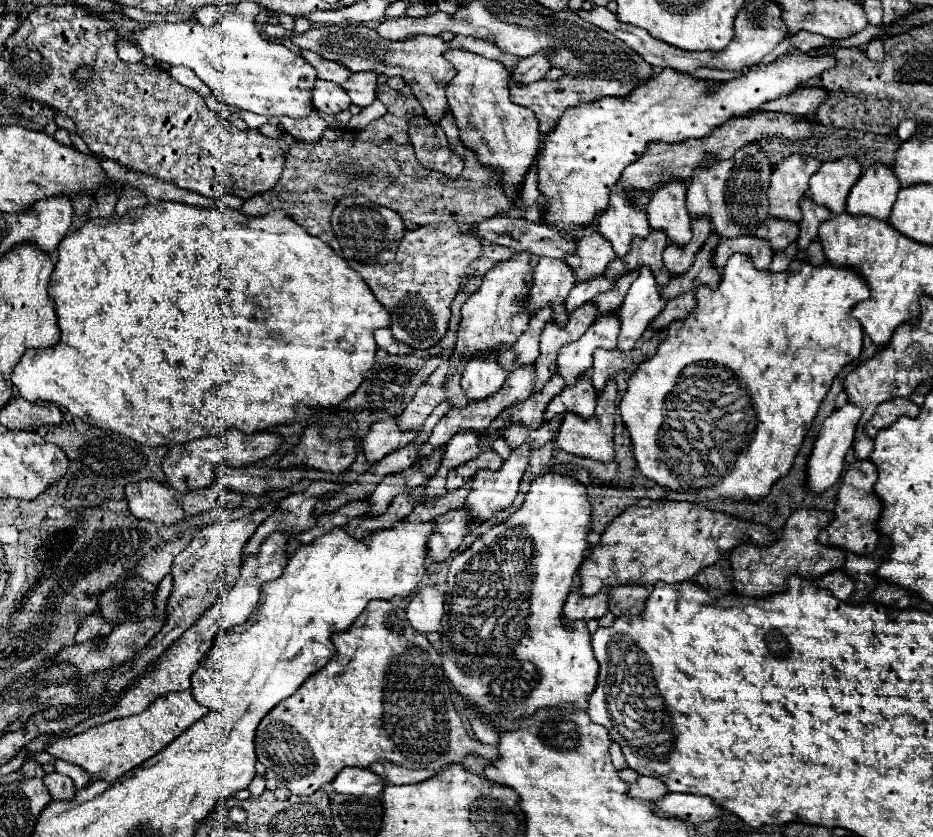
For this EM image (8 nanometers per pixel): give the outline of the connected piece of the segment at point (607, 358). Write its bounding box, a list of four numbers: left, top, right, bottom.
[591,336,661,392]

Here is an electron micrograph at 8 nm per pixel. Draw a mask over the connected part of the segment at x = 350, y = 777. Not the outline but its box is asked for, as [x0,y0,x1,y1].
[331,768,385,796]

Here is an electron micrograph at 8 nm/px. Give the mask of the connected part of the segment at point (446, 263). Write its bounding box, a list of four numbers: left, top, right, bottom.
[349,222,483,350]

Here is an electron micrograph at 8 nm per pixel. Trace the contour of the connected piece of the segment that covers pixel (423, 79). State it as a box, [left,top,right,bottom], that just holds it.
[291,26,521,124]

